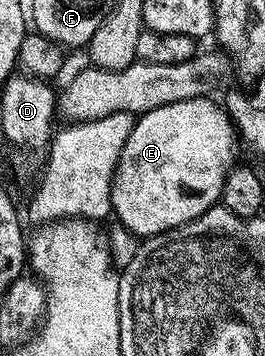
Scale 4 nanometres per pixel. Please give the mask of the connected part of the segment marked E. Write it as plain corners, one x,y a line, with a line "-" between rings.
208,97
166,103
166,107
154,107
154,111
139,114
113,171
112,213
115,220
140,239
196,221
223,198
228,172
237,160
236,143
238,132
231,118

